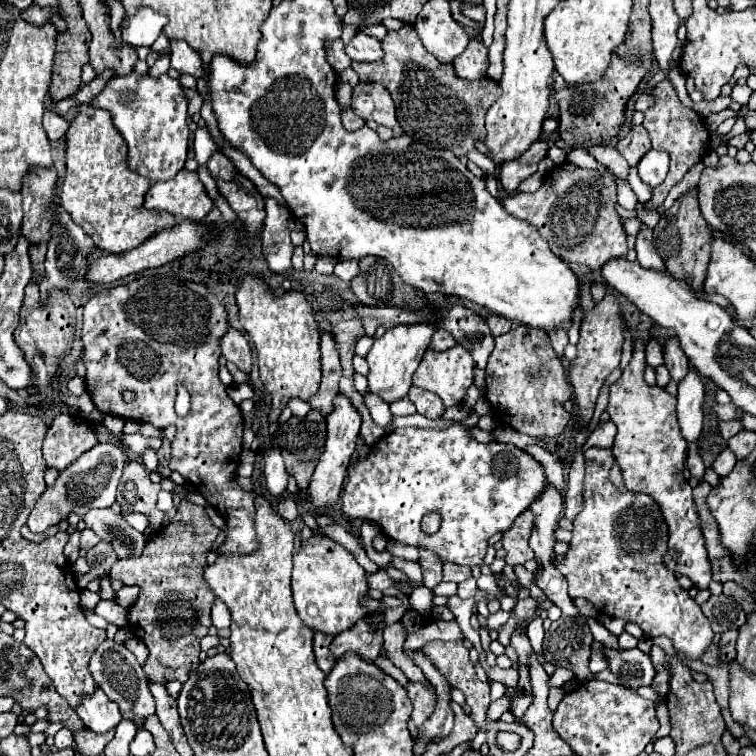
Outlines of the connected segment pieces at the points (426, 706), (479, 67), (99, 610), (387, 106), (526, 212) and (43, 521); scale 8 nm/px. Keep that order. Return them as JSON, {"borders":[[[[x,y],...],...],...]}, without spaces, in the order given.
{"borders":[[[[408,681],[406,689],[408,689],[408,697],[410,697],[412,705],[414,705],[412,719],[414,719],[414,723],[418,727],[422,727],[422,723],[434,711],[436,691],[434,691],[434,687],[430,687],[430,683],[416,683],[416,681]]],[[[472,39],[462,55],[452,63],[454,73],[462,79],[486,79],[488,49],[480,39]]],[[[100,601],[96,605],[96,615],[104,617],[108,623],[114,623],[118,627],[126,627],[128,611],[124,607],[120,607],[116,601]]],[[[358,83],[352,91],[352,109],[364,121],[372,119],[386,127],[394,127],[398,123],[390,91],[378,83]]],[[[566,163],[556,167],[536,193],[516,191],[500,201],[510,215],[536,227],[538,233],[550,243],[550,249],[566,263],[576,263],[588,267],[590,271],[598,271],[606,261],[628,253],[626,233],[622,229],[620,215],[614,211],[616,183],[612,175],[600,175],[596,171]]],[[[110,441],[96,443],[86,455],[80,455],[66,471],[60,471],[54,485],[50,485],[34,505],[26,525],[32,533],[44,533],[48,527],[58,525],[60,521],[68,519],[70,513],[76,513],[78,517],[84,517],[94,507],[112,507],[116,497],[116,487],[124,469],[124,451]]]]}

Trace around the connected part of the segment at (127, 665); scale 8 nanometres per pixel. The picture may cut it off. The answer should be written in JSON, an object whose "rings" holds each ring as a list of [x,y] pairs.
{"rings":[[[104,641],[96,653],[90,659],[90,671],[94,675],[96,685],[114,701],[118,703],[120,711],[132,711],[136,715],[140,715],[142,719],[154,715],[154,697],[148,689],[148,679],[140,667],[140,663],[136,661],[136,657],[124,647],[118,645],[116,641]]]}

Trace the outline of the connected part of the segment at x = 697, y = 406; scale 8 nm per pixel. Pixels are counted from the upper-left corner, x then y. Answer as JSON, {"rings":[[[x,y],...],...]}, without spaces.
{"rings":[[[696,369],[678,383],[678,425],[688,443],[698,443],[704,427],[704,385]]]}

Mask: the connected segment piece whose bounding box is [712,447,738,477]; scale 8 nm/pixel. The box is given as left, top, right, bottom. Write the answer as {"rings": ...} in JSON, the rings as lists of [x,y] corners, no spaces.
{"rings":[[[726,447],[718,457],[716,457],[716,461],[712,463],[712,469],[720,475],[720,477],[726,477],[732,469],[734,469],[734,465],[736,465],[736,457],[734,457],[734,453]]]}

